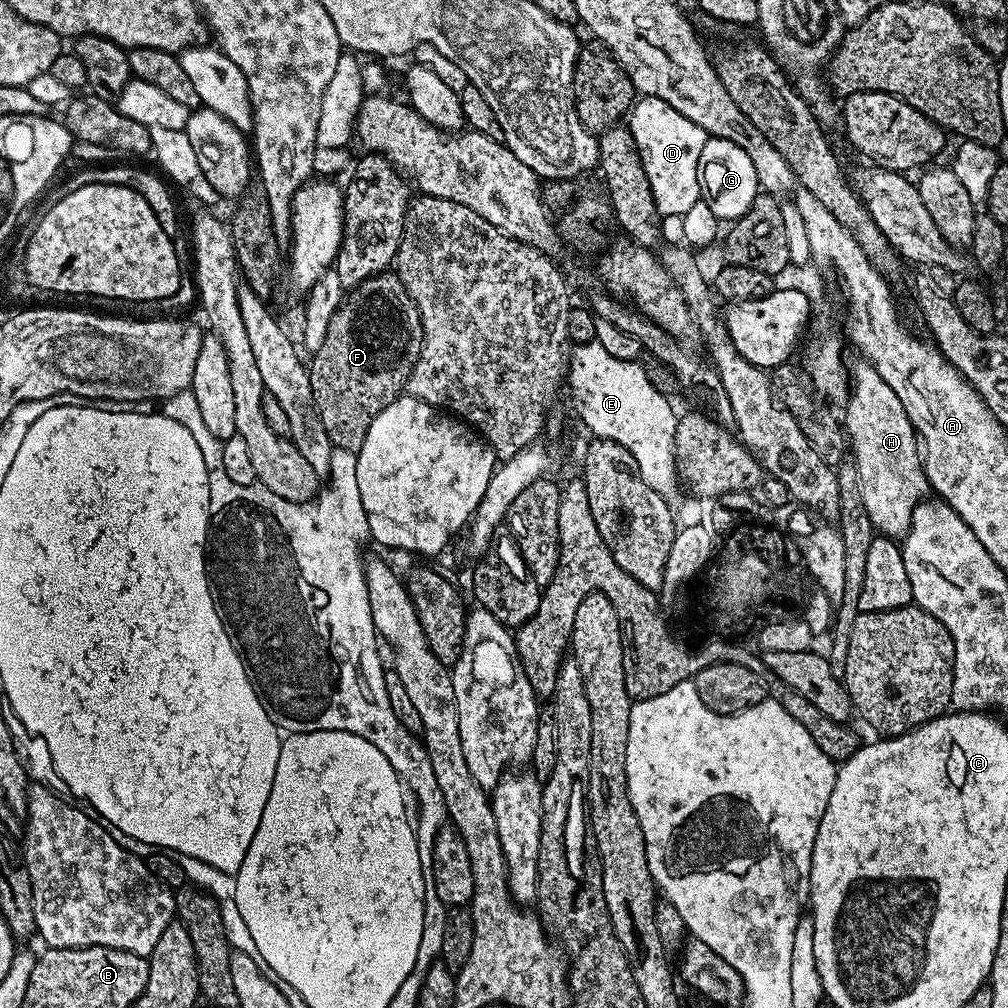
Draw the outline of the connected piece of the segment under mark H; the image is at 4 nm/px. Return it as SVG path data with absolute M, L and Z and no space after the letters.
M867 362L850 368L850 391L844 406L843 434L850 445L851 459L857 466L858 490L870 522L877 533L889 538L903 537L914 510L930 492L916 428L902 402L898 402L898 394L882 382L882 374Z

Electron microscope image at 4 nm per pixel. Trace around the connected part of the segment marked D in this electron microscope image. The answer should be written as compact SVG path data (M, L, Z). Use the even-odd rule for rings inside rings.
M641 95L633 103L630 115L626 120L626 127L632 132L632 137L636 143L636 152L646 170L646 178L650 182L650 190L656 203L657 213L661 217L679 218L684 216L686 210L690 210L690 206L694 206L694 202L701 199L698 162L702 154L702 146L710 139L709 135L704 132L701 126L696 126L689 118L683 117L678 110L674 110L662 98L645 95Z

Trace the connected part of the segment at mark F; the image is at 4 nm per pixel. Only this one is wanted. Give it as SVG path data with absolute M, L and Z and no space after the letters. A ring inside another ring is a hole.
M394 272L380 273L345 295L334 318L330 318L330 326L326 326L322 346L311 353L312 364L310 360L307 365L314 406L335 449L360 452L374 418L405 393L420 350L420 312ZM372 285L381 285L388 298L404 306L404 314L414 328L404 332L404 324L392 324L384 316L384 300L376 300L380 308L370 306Z

